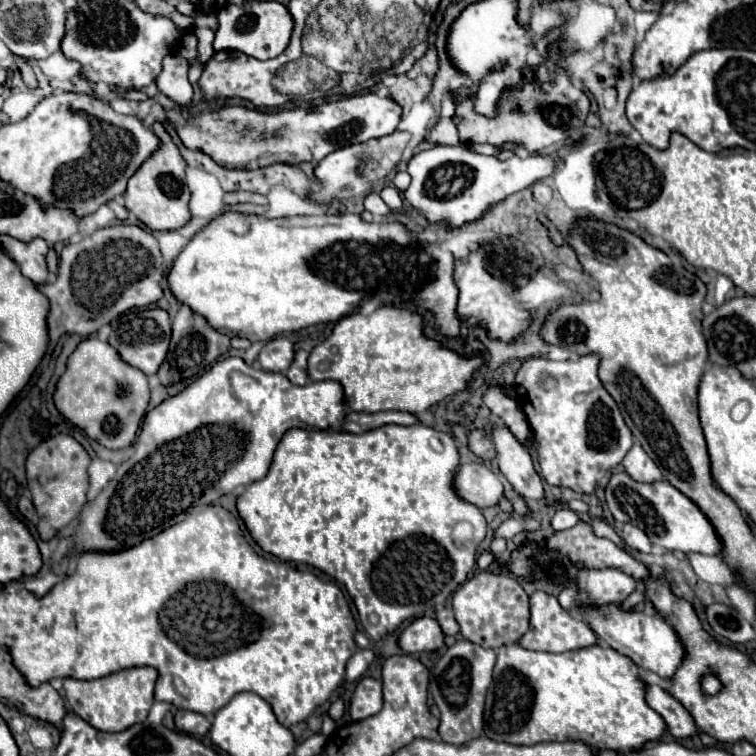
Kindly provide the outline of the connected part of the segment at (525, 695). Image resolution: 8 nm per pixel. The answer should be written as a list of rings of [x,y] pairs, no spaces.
[[[515,645],[497,651],[493,685],[487,691],[485,735],[511,745],[535,745],[543,741],[581,741],[593,751],[613,749],[619,755],[641,751],[645,743],[659,741],[667,731],[663,717],[645,701],[647,685],[639,677],[639,667],[625,655],[605,645],[591,645],[565,653],[539,653]]]

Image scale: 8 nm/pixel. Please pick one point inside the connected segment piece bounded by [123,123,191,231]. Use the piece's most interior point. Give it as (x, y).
(157, 194)

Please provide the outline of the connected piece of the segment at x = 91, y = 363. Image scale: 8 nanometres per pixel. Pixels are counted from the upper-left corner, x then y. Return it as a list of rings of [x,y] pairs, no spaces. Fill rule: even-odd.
[[[89,337],[79,343],[75,353],[69,357],[67,371],[55,389],[57,409],[77,427],[81,427],[93,441],[109,449],[129,447],[137,435],[137,429],[145,417],[149,403],[149,383],[145,401],[145,373],[125,363],[117,349],[107,341]],[[85,357],[87,357],[87,379],[85,379]]]

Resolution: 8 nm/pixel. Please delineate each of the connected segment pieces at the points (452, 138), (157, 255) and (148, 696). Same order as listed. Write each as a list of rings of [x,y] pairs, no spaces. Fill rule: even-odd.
[[[445,113],[429,129],[429,133],[425,135],[425,141],[427,143],[433,143],[433,145],[459,145],[461,143],[453,119],[449,115],[445,115]]]
[[[137,225],[105,227],[79,243],[65,245],[57,279],[39,285],[51,303],[47,319],[51,345],[63,333],[77,333],[85,339],[127,309],[157,303],[163,297],[163,275],[163,255],[155,237]]]
[[[133,667],[93,681],[79,681],[67,677],[63,681],[63,689],[71,711],[75,711],[75,715],[91,723],[95,729],[125,731],[127,727],[133,727],[147,719],[147,713],[153,705],[155,681],[157,681],[157,671],[153,667]]]

